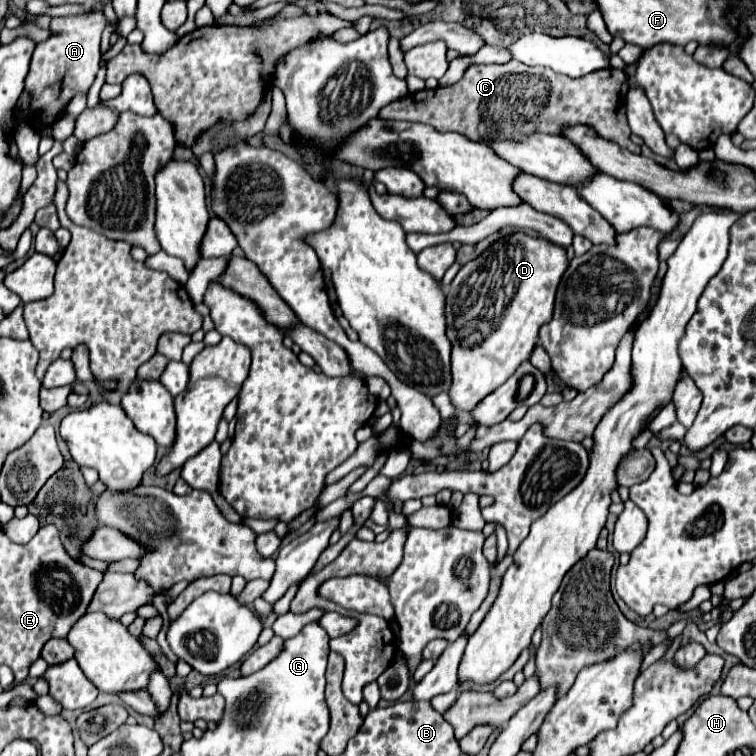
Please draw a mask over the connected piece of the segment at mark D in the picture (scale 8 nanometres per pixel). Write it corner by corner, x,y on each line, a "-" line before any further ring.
517,232
489,246
479,258
467,262
453,278
447,294
447,336
453,344
451,372
453,384
449,390
451,404
455,410
473,412
473,408
493,390
497,390
523,362
529,360
533,346
537,344
539,326
551,320
553,300
557,284
567,270
569,260
565,248
549,244
541,238
531,238
525,232

